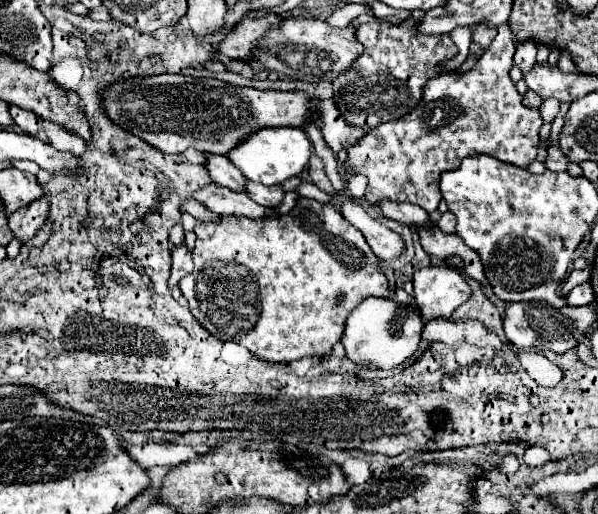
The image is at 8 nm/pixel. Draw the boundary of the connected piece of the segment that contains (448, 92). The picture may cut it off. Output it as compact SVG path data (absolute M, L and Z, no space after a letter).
M504 23L482 55L482 67L430 79L422 103L410 115L370 129L348 149L344 165L368 177L368 203L378 205L380 199L390 199L434 211L442 199L438 193L440 175L446 169L456 169L462 159L486 153L522 169L536 159L542 117L522 105L522 95L508 75L514 51L516 45Z

